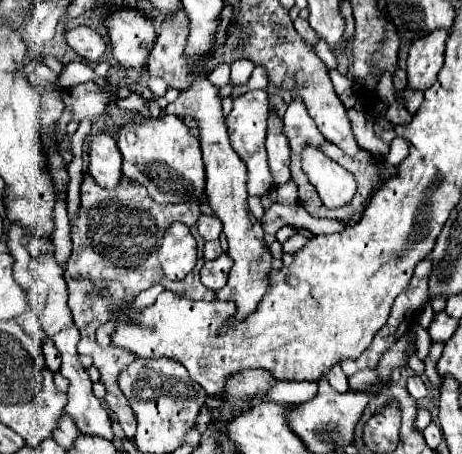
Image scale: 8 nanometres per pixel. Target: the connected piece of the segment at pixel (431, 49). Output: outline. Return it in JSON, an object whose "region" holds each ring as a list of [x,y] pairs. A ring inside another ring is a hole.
{"region":[[[432,32],[422,40],[412,42],[408,52],[408,90],[424,92],[434,82],[444,64],[444,42],[446,32]]]}

